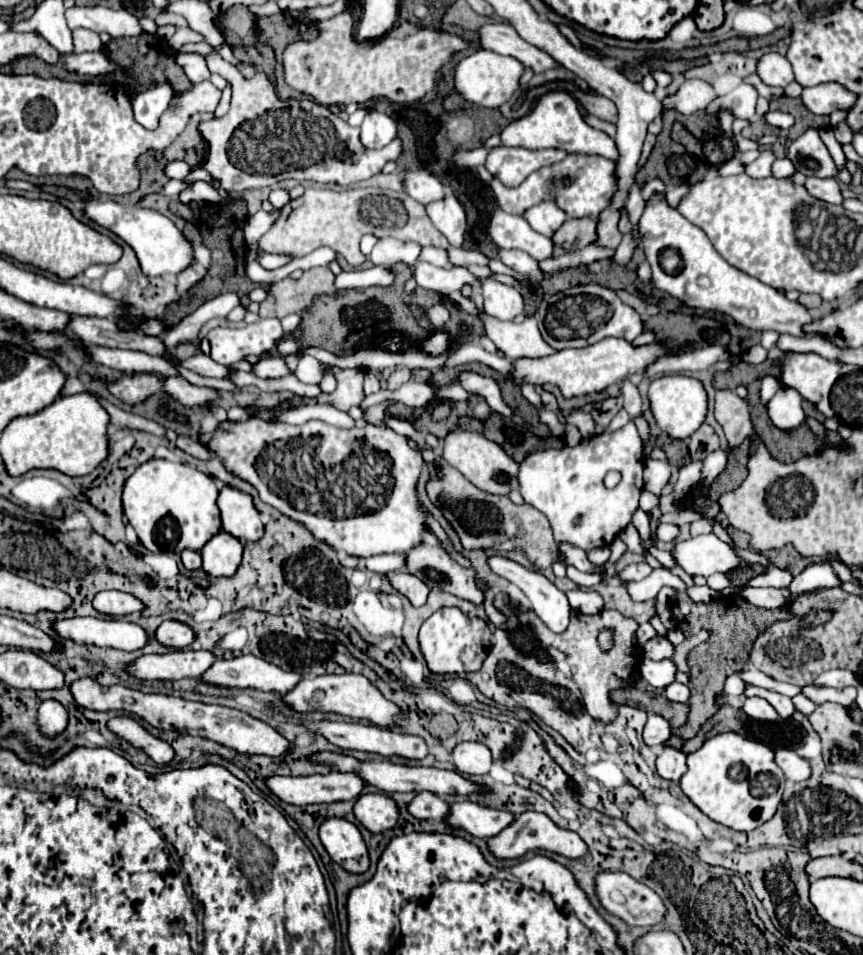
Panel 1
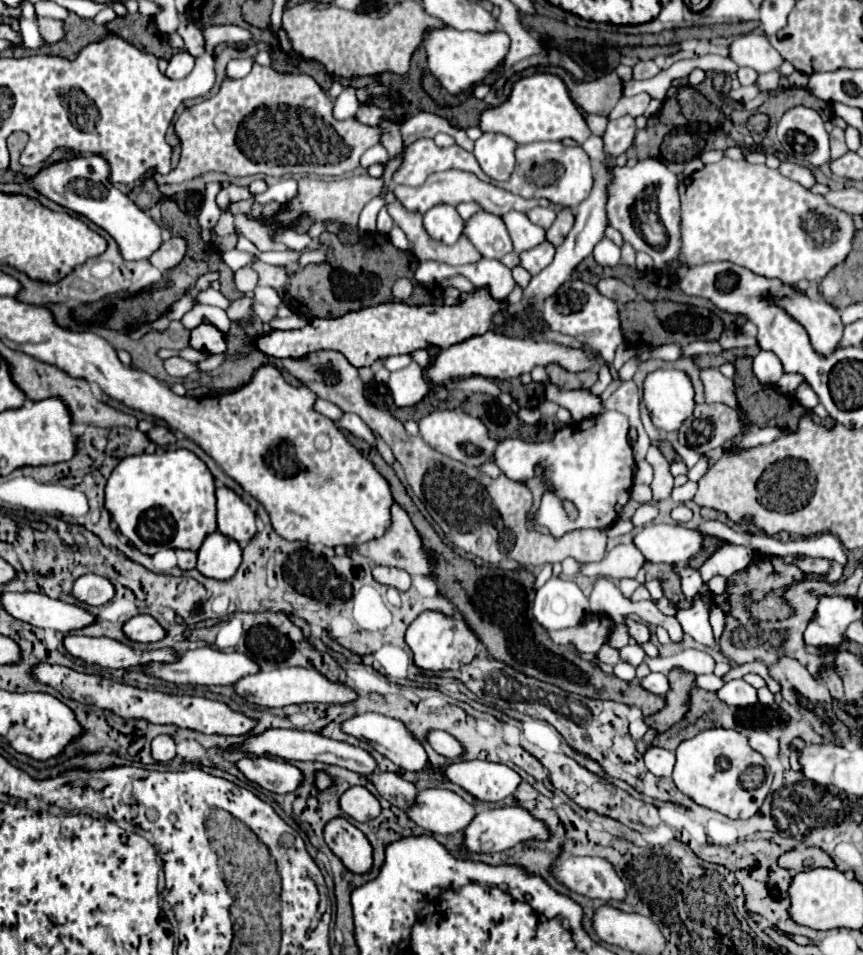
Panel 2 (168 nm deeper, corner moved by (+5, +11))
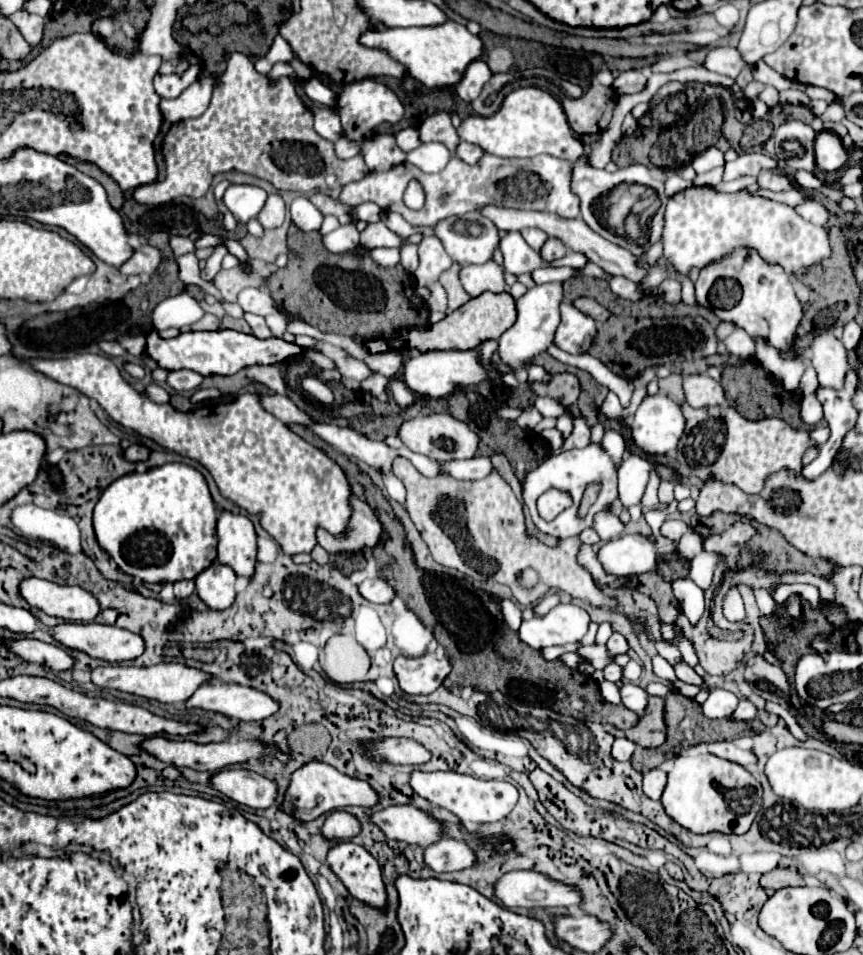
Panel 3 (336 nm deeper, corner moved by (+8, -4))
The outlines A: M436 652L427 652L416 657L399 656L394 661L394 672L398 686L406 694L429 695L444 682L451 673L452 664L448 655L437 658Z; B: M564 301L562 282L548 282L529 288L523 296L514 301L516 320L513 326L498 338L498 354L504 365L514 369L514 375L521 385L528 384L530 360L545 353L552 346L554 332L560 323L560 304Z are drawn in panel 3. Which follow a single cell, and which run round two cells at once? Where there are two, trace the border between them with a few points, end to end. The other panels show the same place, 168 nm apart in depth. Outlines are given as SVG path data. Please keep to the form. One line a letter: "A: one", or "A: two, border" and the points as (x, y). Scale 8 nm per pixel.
A: one
B: one

